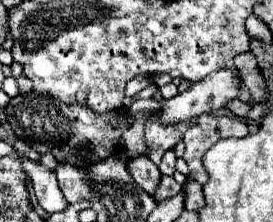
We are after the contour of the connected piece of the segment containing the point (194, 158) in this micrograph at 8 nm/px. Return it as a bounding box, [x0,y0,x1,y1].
[183,114,247,184]

